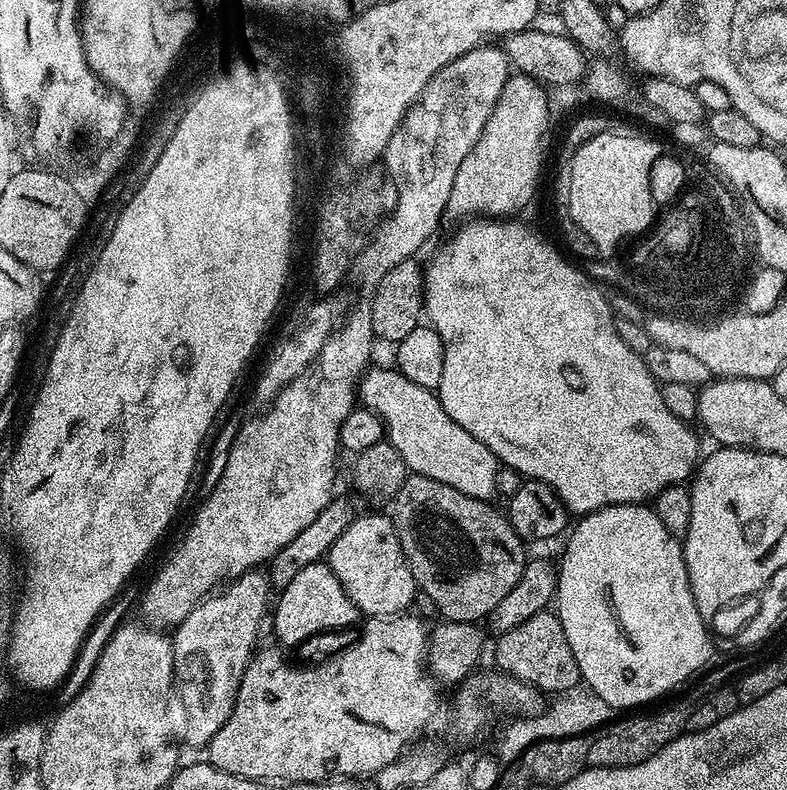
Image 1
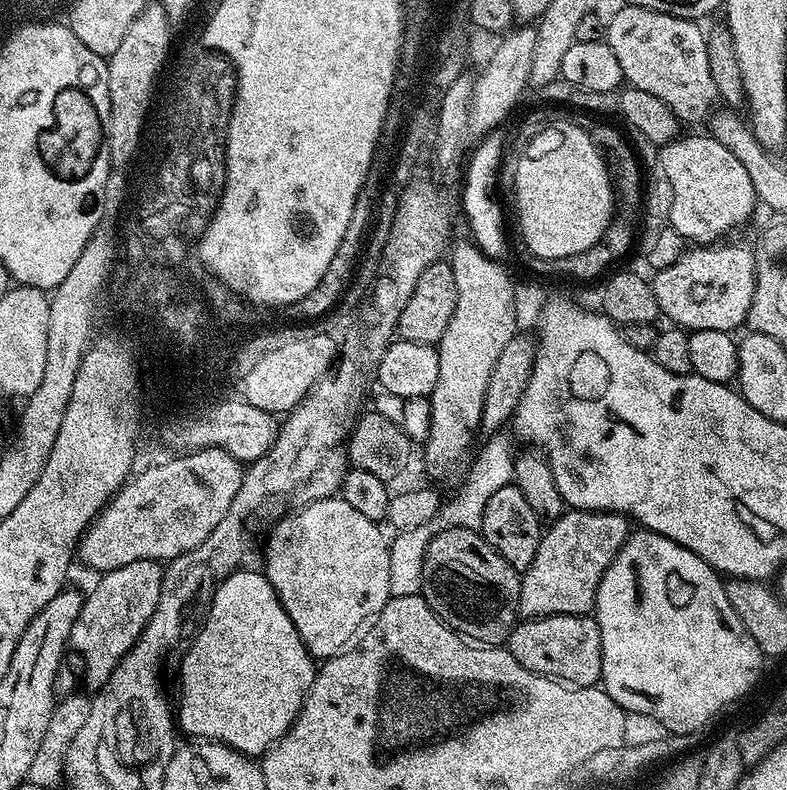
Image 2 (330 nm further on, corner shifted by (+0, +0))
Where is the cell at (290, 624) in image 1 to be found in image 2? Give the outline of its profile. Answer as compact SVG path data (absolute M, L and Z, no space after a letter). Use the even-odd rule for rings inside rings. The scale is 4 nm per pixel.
M260 570L244 571L231 572L211 593L208 621L197 634L192 649L180 660L180 701L175 701L174 716L179 731L188 735L185 737L216 740L244 756L260 758L292 729L293 722L300 717L318 664L306 650L268 577Z

